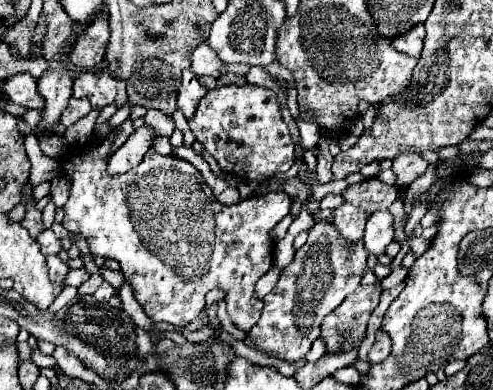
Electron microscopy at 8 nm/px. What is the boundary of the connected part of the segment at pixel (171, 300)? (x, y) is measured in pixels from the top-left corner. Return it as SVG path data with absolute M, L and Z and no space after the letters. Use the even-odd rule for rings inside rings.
M120 126L104 140L92 140L78 152L72 150L72 164L62 166L72 182L68 202L64 204L64 228L82 234L94 256L112 258L120 264L134 288L136 300L154 322L166 322L178 328L190 324L204 310L206 294L212 288L220 288L226 292L228 314L234 326L248 332L260 318L262 302L254 298L254 286L272 266L270 244L274 248L274 240L270 242L270 230L290 212L288 194L270 192L256 196L256 202L226 206L216 200L204 176L190 162L172 154L162 156L154 148L130 172L112 176L108 174L108 156L118 132ZM132 192L136 192L136 220L148 220L152 212L160 216L164 208L184 208L184 204L200 216L200 256L208 256L208 264L200 272L192 268L192 276L180 276L172 264L164 264L144 244L144 236L132 228Z

